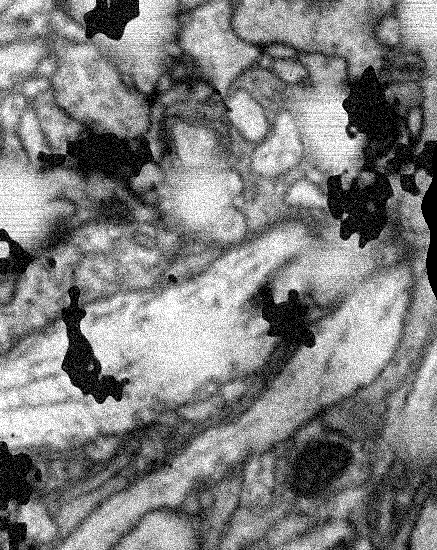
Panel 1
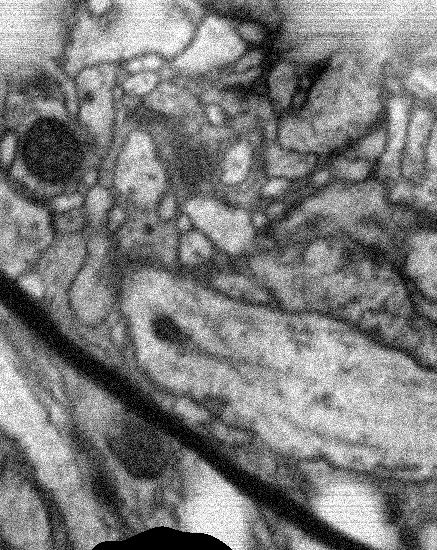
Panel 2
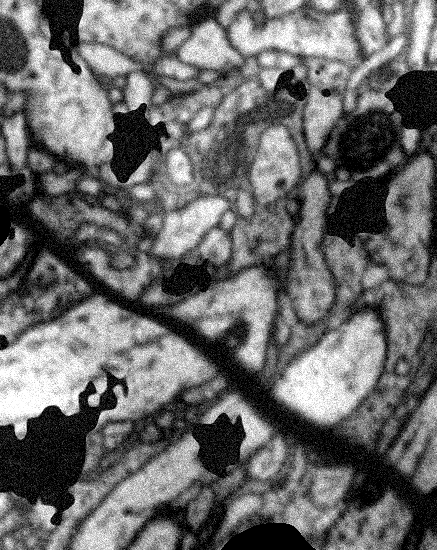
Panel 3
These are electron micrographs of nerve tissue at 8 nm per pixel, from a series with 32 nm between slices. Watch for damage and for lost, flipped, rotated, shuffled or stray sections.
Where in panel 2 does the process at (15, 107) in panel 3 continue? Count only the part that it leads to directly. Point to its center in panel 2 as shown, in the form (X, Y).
(393, 85)

